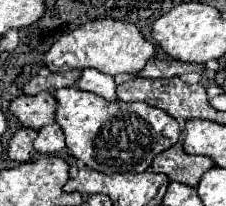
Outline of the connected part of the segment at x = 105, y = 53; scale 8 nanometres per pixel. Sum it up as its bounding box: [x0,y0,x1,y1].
[44,18,154,76]

